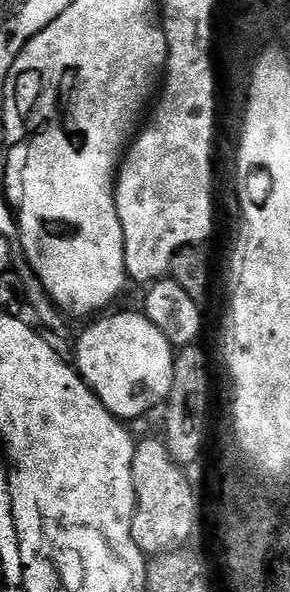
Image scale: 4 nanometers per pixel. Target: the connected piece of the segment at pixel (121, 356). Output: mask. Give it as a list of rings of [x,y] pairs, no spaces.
[[[143,312],[136,313],[116,313],[113,317],[101,316],[101,321],[93,320],[88,330],[84,334],[75,338],[76,360],[74,368],[83,377],[84,382],[98,395],[98,399],[104,404],[114,416],[119,417],[125,423],[131,423],[136,418],[143,418],[157,405],[163,406],[168,399],[168,392],[174,379],[174,347],[150,323],[150,319],[145,317]]]

